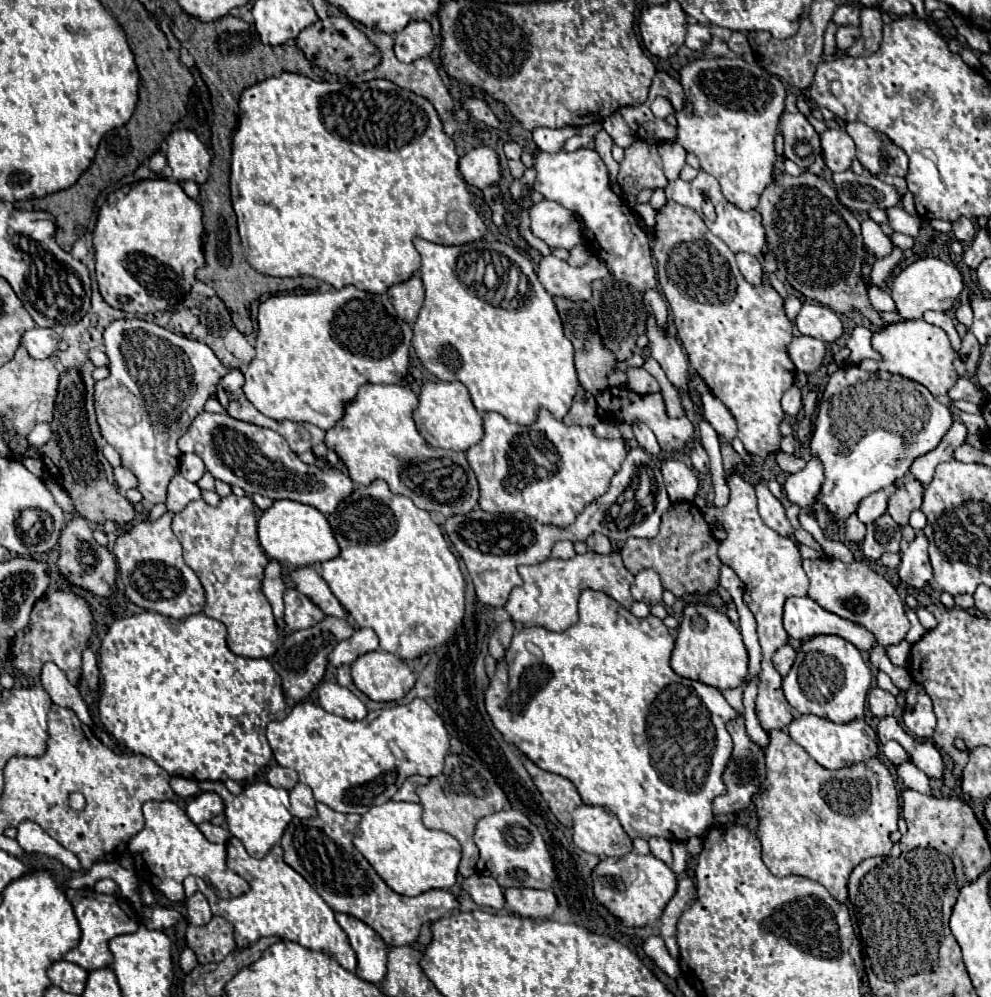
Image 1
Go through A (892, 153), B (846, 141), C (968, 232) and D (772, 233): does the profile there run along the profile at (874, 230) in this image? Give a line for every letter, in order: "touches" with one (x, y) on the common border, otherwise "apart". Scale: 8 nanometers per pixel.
A: apart
B: apart
C: apart
D: touches (860, 232)

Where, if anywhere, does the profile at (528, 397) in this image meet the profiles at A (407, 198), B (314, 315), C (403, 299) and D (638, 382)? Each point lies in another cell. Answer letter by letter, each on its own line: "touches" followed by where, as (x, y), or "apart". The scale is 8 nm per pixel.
A: touches (438, 243)
B: touches (412, 336)
C: touches (424, 296)
D: apart

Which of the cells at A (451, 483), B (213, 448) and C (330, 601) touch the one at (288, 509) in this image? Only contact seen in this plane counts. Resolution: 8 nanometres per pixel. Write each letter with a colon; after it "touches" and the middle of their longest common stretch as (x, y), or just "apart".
A: apart
B: touches (302, 502)
C: touches (305, 566)

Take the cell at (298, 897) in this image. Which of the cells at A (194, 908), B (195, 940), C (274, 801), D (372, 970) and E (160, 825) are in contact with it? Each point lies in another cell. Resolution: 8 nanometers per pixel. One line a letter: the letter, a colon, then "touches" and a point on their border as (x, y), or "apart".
A: touches (205, 898)
B: touches (232, 927)
C: touches (248, 852)
D: touches (348, 939)
E: touches (211, 886)

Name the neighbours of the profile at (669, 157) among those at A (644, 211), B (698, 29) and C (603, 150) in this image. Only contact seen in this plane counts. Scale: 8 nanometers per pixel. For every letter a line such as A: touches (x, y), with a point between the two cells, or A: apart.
A: apart
B: apart
C: apart

